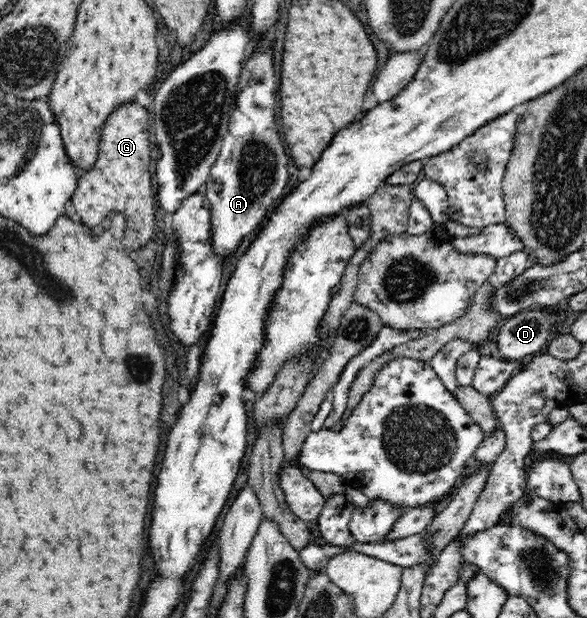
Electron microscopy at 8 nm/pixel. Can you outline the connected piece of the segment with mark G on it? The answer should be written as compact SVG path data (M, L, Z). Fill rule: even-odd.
M135 102L119 106L105 119L99 138L99 158L91 170L79 172L77 188L71 198L76 214L90 230L105 217L123 213L126 217L122 246L128 251L145 247L156 227L155 197L151 189L149 132L150 109Z

